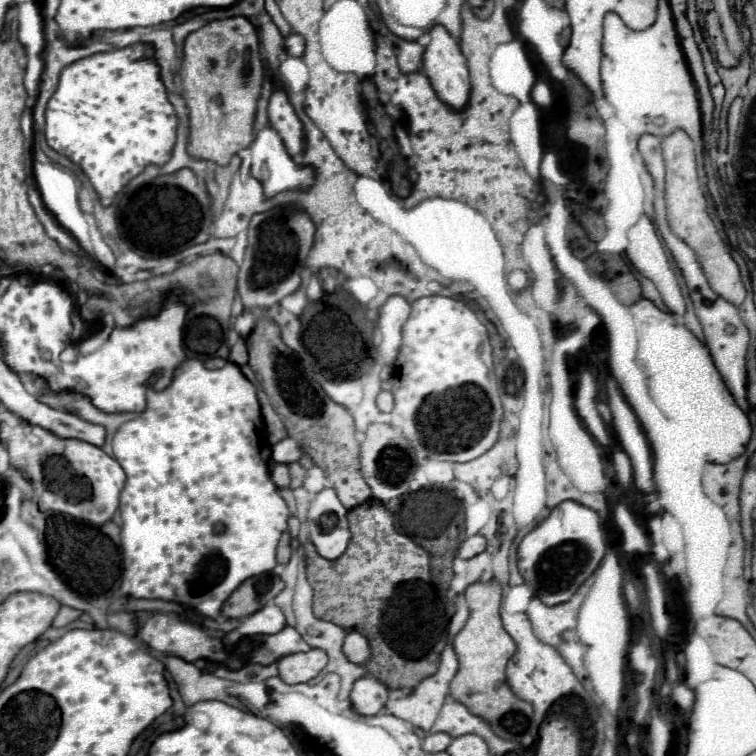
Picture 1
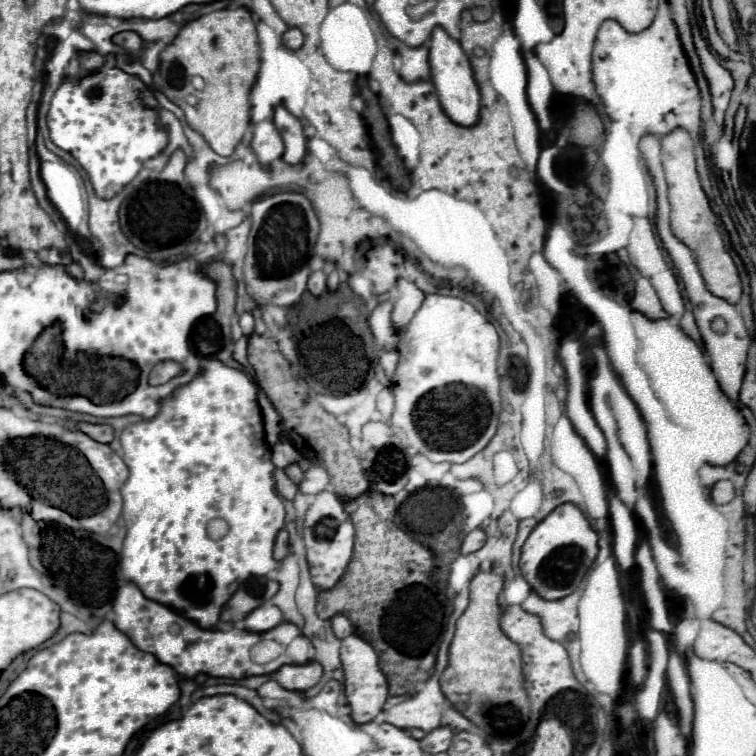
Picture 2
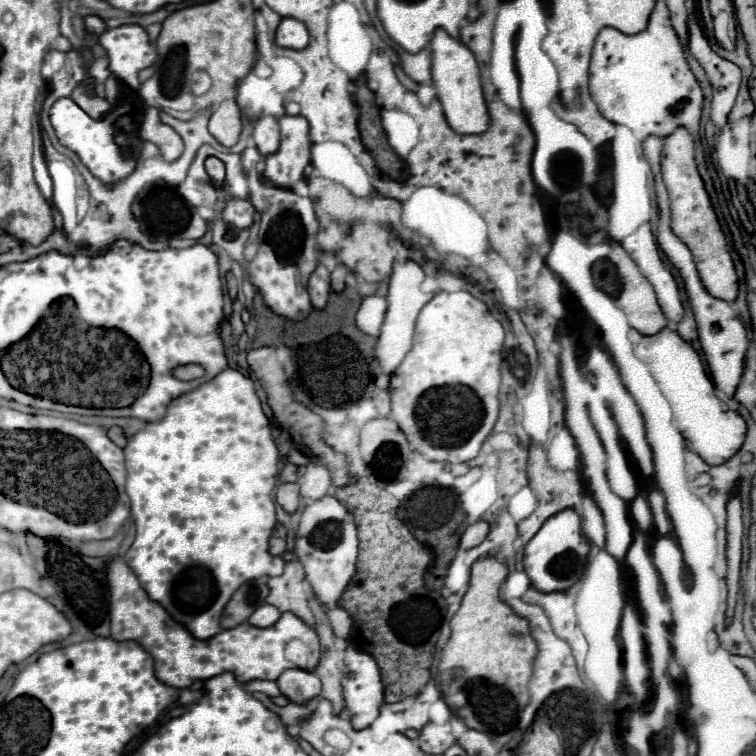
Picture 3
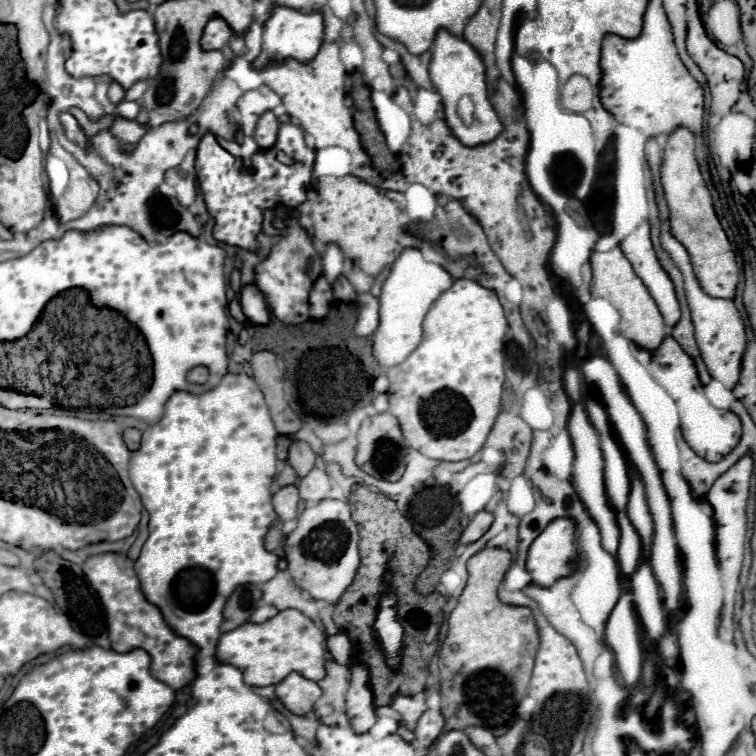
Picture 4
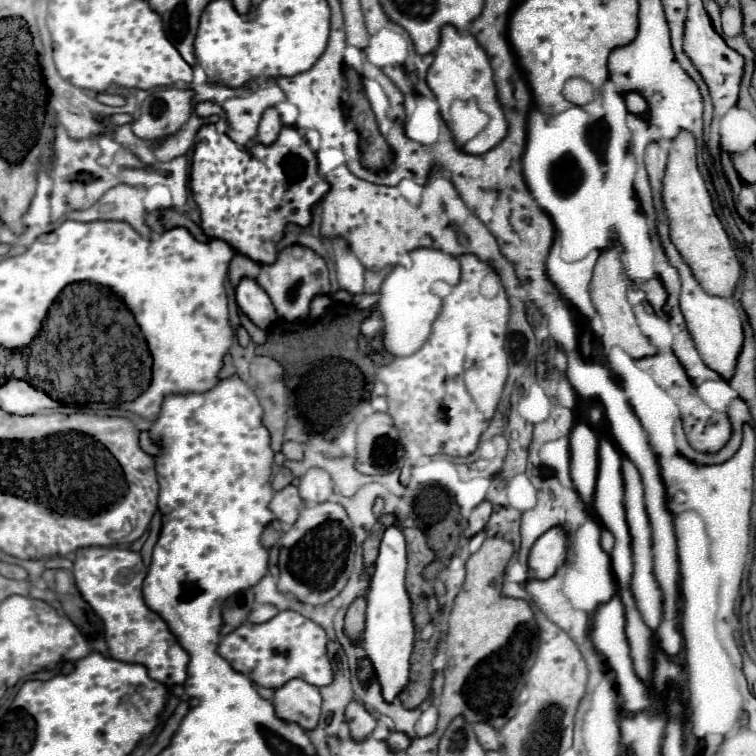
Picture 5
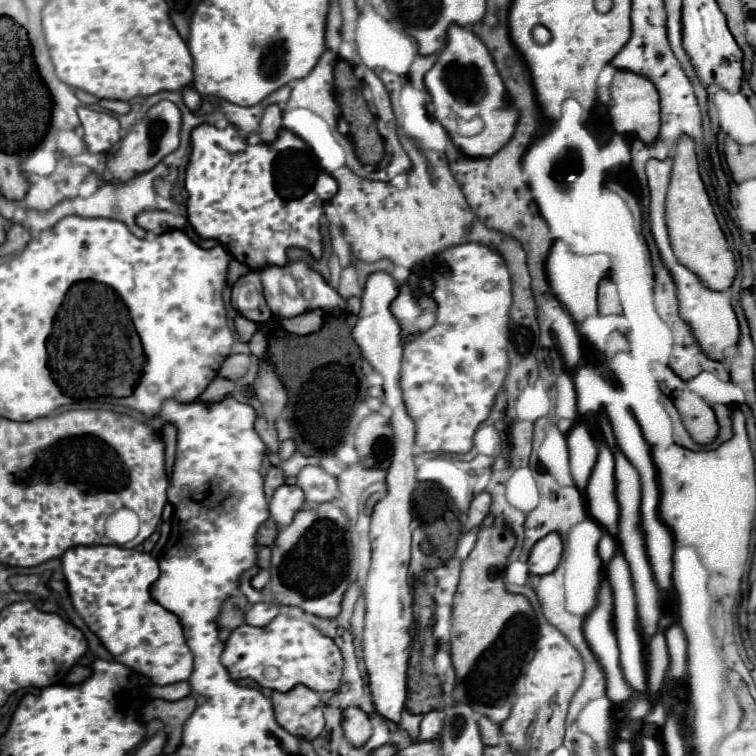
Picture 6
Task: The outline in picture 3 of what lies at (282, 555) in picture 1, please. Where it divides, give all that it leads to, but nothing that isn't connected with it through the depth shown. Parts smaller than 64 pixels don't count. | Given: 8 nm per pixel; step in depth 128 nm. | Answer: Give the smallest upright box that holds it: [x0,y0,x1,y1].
[270,526,286,556]

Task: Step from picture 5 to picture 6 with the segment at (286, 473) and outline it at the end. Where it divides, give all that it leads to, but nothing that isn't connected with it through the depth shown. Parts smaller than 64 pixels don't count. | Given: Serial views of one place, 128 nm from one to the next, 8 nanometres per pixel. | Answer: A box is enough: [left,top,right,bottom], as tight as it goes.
[264,466,284,498]

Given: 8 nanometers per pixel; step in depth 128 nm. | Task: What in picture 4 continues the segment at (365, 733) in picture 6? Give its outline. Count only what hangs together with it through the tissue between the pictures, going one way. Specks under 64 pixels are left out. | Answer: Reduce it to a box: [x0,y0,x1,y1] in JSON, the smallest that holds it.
[346,664,374,734]

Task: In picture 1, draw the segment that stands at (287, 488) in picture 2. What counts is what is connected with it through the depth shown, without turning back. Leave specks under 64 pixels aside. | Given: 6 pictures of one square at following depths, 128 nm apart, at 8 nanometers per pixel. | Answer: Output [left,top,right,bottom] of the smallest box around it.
[272,464,290,488]

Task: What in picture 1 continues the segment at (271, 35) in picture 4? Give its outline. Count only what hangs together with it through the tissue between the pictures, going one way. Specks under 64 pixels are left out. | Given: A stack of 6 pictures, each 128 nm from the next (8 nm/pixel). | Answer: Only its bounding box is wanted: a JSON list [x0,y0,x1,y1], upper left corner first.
[284,34,304,56]

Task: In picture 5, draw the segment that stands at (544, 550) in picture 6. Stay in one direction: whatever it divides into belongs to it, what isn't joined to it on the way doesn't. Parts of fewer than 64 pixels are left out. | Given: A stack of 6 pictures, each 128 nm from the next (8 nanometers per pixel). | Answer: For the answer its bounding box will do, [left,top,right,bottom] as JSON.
[528,528,566,580]

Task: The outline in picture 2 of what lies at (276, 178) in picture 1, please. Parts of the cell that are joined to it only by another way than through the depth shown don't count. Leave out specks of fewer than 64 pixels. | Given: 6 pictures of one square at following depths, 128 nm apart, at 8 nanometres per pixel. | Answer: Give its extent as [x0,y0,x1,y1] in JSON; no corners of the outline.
[250,120,284,168]

